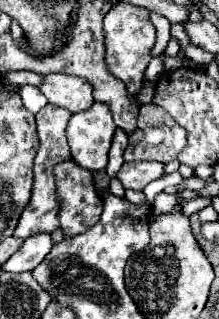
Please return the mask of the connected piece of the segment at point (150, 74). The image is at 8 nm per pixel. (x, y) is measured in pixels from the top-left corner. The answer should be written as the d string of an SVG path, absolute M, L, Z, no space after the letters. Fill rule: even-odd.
M153 57L145 71L145 81L156 82L163 72L165 72L164 63L159 57Z

